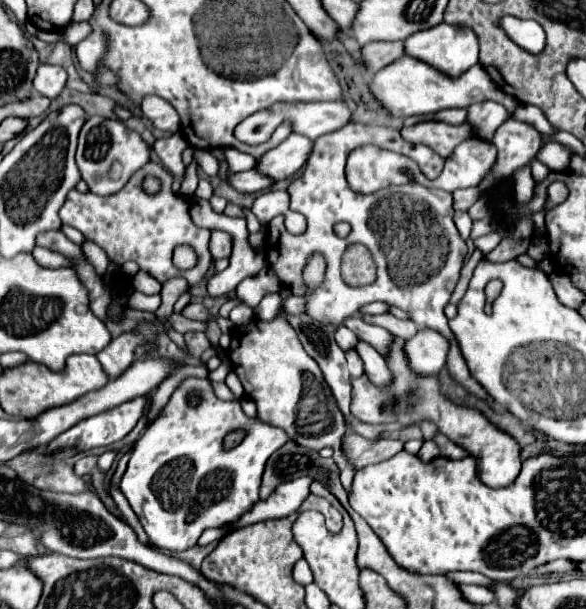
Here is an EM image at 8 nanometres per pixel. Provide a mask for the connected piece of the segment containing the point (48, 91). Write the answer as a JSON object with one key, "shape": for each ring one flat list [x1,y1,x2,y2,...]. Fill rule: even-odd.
{"shape":[[39,64,33,86,39,94,43,94,47,98,55,98,63,90,65,80,67,80,67,72,61,66]]}

